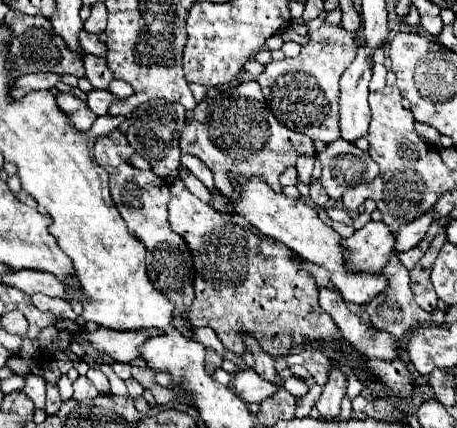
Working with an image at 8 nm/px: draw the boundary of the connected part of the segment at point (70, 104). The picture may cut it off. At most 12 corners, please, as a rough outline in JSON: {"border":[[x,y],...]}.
{"border":[[58,93],[76,129],[88,131],[98,115],[72,93]]}

